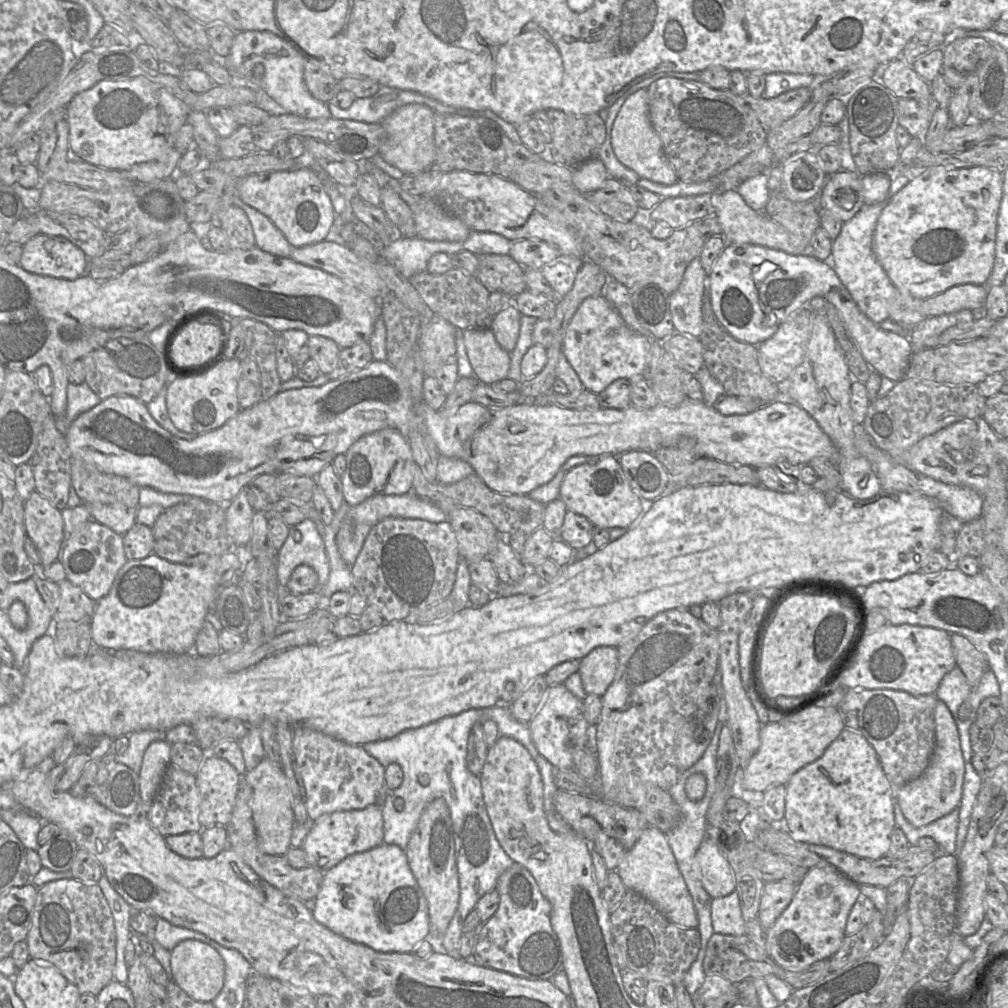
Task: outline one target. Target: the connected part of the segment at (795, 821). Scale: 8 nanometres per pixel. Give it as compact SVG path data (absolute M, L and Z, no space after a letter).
M845 727L820 758L790 777L785 789L784 819L795 841L827 846L868 860L885 856L896 827L893 798L878 755L861 733Z

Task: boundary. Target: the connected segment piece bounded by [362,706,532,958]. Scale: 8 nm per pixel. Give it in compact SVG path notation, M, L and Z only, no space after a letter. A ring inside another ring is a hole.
M493 706L469 709L415 729L405 730L392 738L362 745L383 767L396 763L403 771L401 785L387 792L381 807L383 843L397 845L405 850L423 810L429 803L436 798L443 798L449 808L454 832L460 894L458 907L441 938L441 945L447 954L454 958L461 958L460 937L463 934L462 927L467 915L476 907L478 900L484 894L496 888L500 875L515 863L495 836L483 800L480 777L471 773L466 765L471 728L475 723L483 723L488 719L497 724L500 736L514 738L525 748L528 743L532 743L528 723L517 720L509 706ZM394 796L401 797L405 801L404 809L400 812L393 806Z

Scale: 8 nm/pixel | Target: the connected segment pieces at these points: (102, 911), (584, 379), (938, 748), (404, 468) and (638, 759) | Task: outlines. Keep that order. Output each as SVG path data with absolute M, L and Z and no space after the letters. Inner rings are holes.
M72 878L48 882L39 887L36 902L33 908L32 923L26 942L29 947L30 959L34 959L35 961L41 963L53 964L70 983L76 985L80 994L92 994L97 996L102 988L113 980L113 971L116 963L116 933L114 920L108 902L98 883L87 883Z
M598 294L586 298L573 315L564 336L563 353L584 388L599 394L619 378L642 375L651 339L628 328L611 303Z
M938 700L934 710L935 748L924 772L906 783L895 800L914 827L928 825L959 807L964 779L964 759L956 722L947 705Z
M384 428L360 437L345 453L346 470L341 476L345 502L355 506L376 495L403 495L413 487L414 464L407 437L395 428Z
M688 608L669 609L658 613L650 619L635 637L617 647L617 652L618 664L616 674L605 694L601 697L601 714L598 722L591 730L594 741L596 742L598 772L601 780L601 799L608 803L637 809L644 804L647 791L650 787L659 787L664 791L668 791L677 782L680 770L676 765L675 740L680 729L687 721L687 718L699 707L700 696L712 683L719 661L718 631L707 625L702 618L692 616Z

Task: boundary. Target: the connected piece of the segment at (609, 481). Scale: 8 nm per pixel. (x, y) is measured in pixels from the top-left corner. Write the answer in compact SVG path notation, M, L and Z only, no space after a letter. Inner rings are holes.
M611 454L597 455L600 460L595 464L584 463L568 470L560 486L559 498L565 503L569 511L586 517L594 527L608 530L619 527L628 529L637 525L642 515L641 498L632 489L618 460L618 456Z

